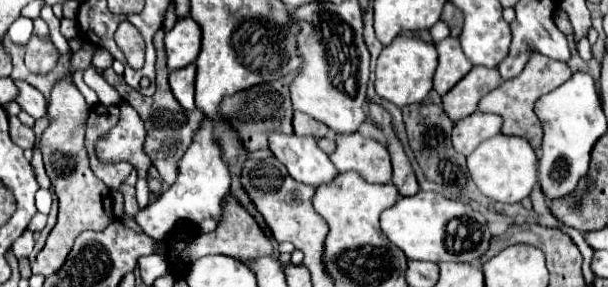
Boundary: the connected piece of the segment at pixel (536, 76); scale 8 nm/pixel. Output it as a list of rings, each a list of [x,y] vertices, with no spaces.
[[[533,54],[533,58],[529,60],[529,64],[525,66],[525,70],[519,76],[501,82],[495,90],[491,90],[487,96],[481,98],[479,110],[499,114],[503,118],[503,128],[501,128],[503,134],[509,134],[509,136],[513,134],[513,136],[527,138],[531,142],[531,146],[535,150],[539,150],[541,148],[541,138],[543,138],[543,128],[541,128],[541,120],[533,112],[533,106],[535,106],[539,96],[559,88],[569,78],[571,78],[571,70],[569,70],[569,66],[565,62],[545,58],[541,54]]]

